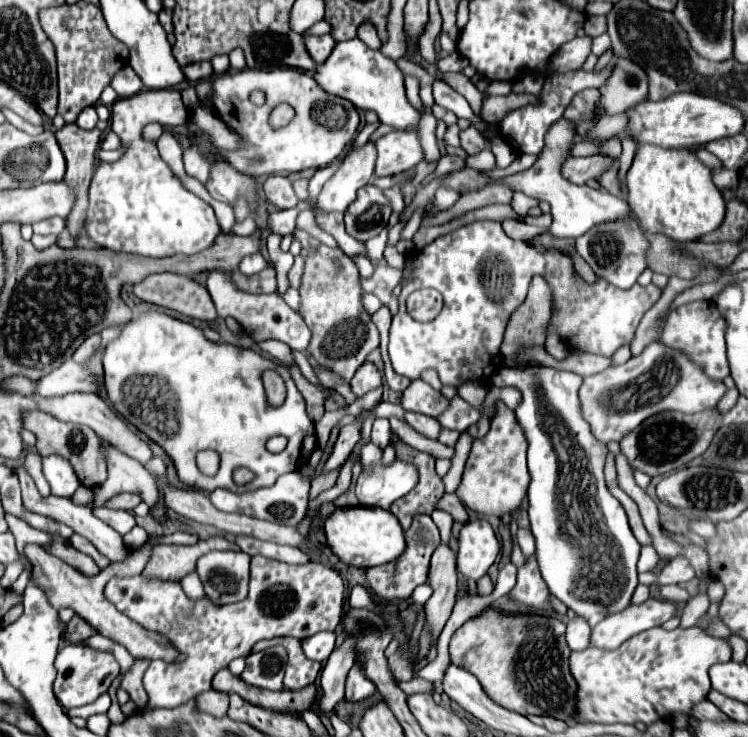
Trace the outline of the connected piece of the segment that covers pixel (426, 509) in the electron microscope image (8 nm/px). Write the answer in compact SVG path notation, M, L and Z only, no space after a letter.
M392 435L392 441L396 441L396 457L404 461L412 461L420 469L420 481L416 489L390 507L390 511L398 517L400 525L408 529L414 515L420 515L420 513L430 515L434 511L436 501L444 495L444 483L436 475L436 469L434 469L436 459L432 455L412 449L410 445L402 443L396 435Z

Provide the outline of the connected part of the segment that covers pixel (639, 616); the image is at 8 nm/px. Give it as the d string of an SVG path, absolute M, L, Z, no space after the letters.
M648 599L640 605L630 605L624 613L608 615L596 629L592 629L592 647L600 649L616 649L630 637L658 627L664 621L678 615L678 607L666 599Z

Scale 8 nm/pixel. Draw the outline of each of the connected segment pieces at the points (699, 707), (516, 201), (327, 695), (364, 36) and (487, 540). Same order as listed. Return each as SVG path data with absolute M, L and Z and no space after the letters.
M708 699L696 703L696 705L692 707L690 717L698 719L698 721L702 721L702 719L712 719L712 721L716 721L716 719L726 719L726 715L724 715L716 705L712 705Z
M514 193L510 205L512 205L514 213L516 213L520 219L524 219L526 213L528 213L528 209L534 207L534 205L538 205L538 201L532 199L532 197L528 197L528 195L524 195L524 193Z
M344 641L338 647L338 651L330 655L330 659L326 661L322 669L322 675L320 675L322 689L316 697L316 707L314 707L318 713L332 711L334 705L344 699L344 683L352 665L354 665L352 649L348 649L348 643Z
M362 23L358 27L358 39L362 39L372 49L380 49L380 45L382 45L382 41L380 41L380 37L378 37L378 33L376 33L372 23Z
M486 519L468 521L458 535L458 573L464 579L478 581L500 553L500 541Z

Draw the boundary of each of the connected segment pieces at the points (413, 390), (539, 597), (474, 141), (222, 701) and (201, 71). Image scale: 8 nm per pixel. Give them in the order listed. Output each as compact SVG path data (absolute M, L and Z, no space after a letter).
M412 381L410 387L402 393L402 407L406 411L416 411L422 415L438 417L448 409L450 401L426 381Z
M536 555L526 557L524 565L518 567L516 587L508 593L508 597L536 613L552 613L554 611L554 607L550 603L550 591L538 571Z
M470 125L466 131L460 133L460 139L462 139L462 149L468 153L468 155L476 155L480 151L484 151L488 147L486 139Z
M206 691L206 693L200 693L198 699L198 709L206 711L206 713L212 713L212 715L226 715L228 711L228 697L222 695L222 693L216 693L216 691Z
M200 61L200 63L186 65L186 67L182 67L182 71L184 71L186 79L190 79L190 81L194 81L194 83L200 81L200 79L208 79L208 77L214 73L210 61Z

